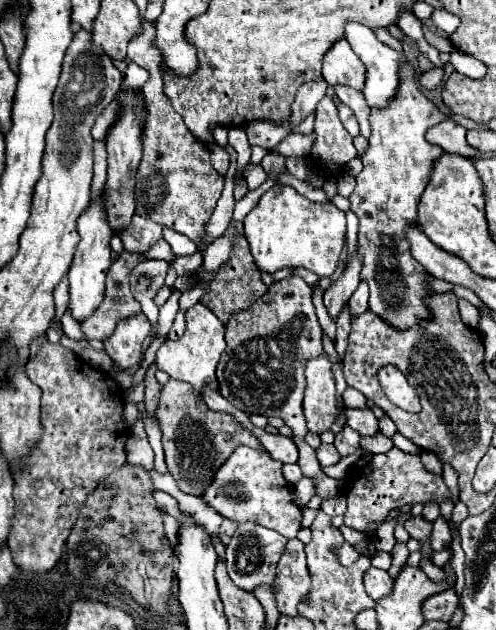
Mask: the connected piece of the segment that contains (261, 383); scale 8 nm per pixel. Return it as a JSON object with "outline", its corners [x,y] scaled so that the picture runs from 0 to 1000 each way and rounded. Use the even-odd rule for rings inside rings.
{"outline":[[[601,438],[552,448],[504,492],[464,505],[456,514],[456,546],[435,581],[440,622],[496,657],[565,660],[593,686],[609,752],[637,762],[637,784],[645,790],[673,790],[685,781],[681,762],[649,752],[637,717],[613,702],[613,689],[621,686],[609,657],[613,578],[649,562],[649,521],[629,483],[629,457]]]}

